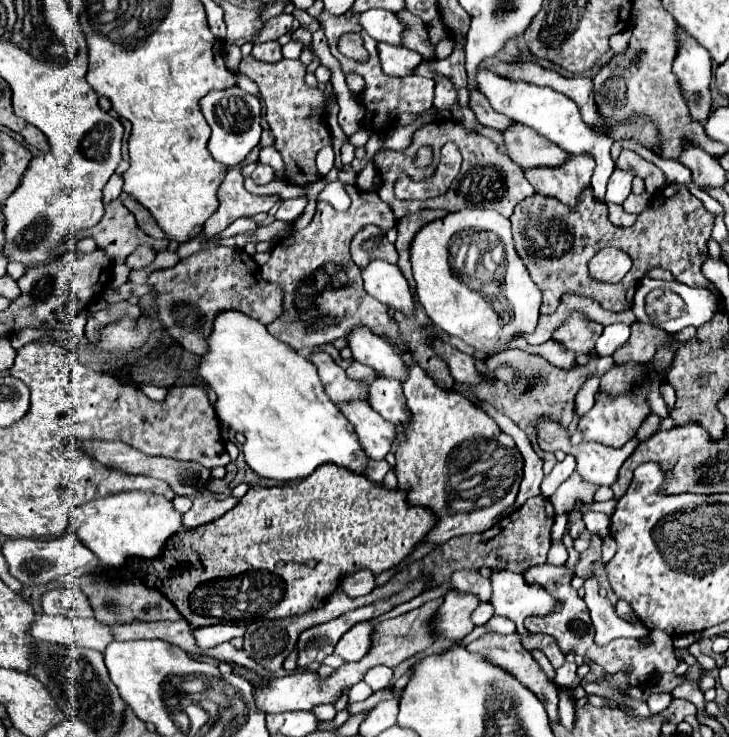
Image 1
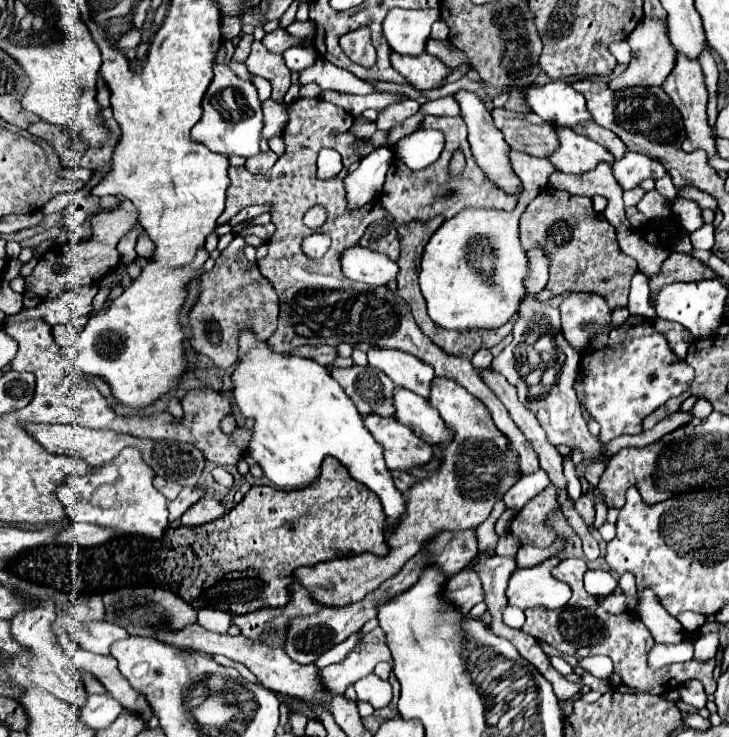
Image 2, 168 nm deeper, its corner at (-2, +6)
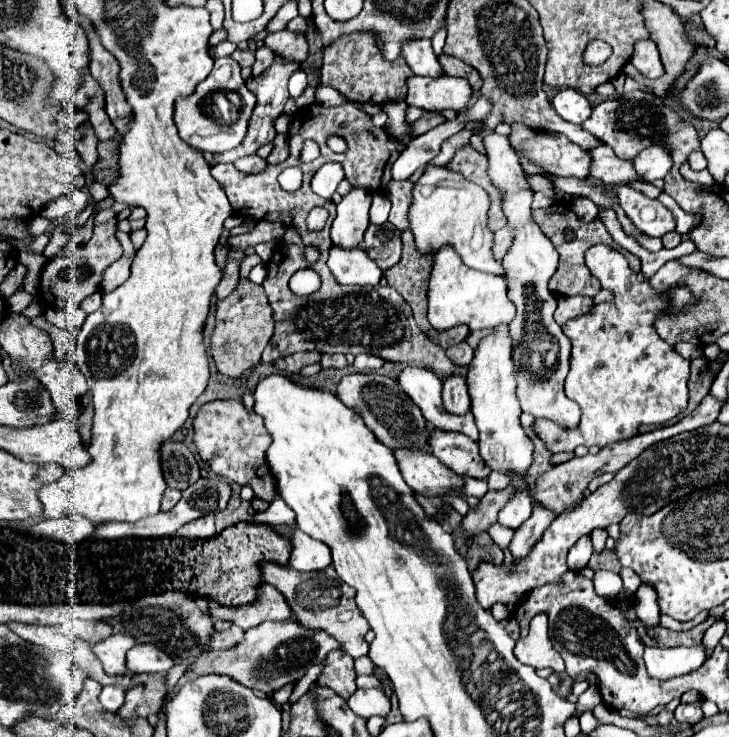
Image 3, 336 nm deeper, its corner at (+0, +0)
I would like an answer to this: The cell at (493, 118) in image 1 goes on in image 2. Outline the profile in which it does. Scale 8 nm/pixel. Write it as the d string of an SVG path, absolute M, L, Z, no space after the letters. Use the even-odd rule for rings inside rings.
M494 108L492 118L502 130L508 146L516 152L524 152L538 158L548 158L558 148L556 128L546 124L536 114L520 114L504 108Z

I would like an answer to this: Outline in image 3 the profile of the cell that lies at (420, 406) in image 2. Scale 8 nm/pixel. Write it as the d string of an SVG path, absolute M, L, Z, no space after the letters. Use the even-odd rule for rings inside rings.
M428 426L428 444L432 454L456 474L472 478L486 478L490 474L490 468L480 460L478 444L462 432L446 432Z

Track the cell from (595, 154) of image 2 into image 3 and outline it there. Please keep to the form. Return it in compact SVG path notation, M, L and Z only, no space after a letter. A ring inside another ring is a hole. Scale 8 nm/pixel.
M602 144L598 148L588 150L592 164L590 164L590 178L598 178L604 184L622 184L638 180L632 160L620 160L610 146Z

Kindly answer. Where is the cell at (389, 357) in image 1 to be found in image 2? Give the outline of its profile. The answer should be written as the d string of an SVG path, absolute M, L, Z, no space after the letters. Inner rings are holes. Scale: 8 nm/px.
M370 346L368 364L388 374L396 386L408 388L426 400L430 398L430 382L434 380L434 370L420 358L414 358L400 350Z

